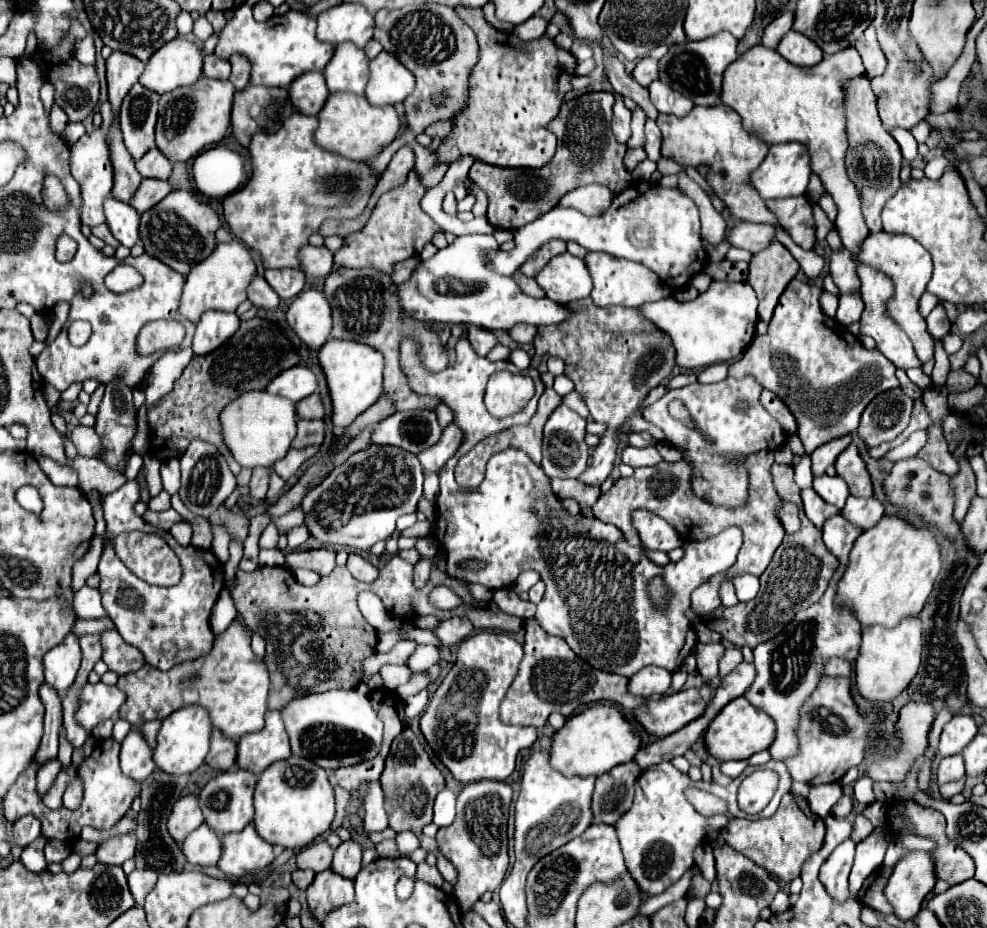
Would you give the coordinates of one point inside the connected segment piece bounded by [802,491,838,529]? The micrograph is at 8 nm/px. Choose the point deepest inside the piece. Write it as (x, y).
(817, 511)

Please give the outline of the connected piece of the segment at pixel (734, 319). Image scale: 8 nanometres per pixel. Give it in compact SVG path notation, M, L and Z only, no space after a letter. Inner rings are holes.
M712 281L708 291L692 301L676 301L672 297L644 303L638 311L658 329L670 335L676 349L676 363L686 369L706 367L722 361L736 361L756 335L758 299L748 283Z

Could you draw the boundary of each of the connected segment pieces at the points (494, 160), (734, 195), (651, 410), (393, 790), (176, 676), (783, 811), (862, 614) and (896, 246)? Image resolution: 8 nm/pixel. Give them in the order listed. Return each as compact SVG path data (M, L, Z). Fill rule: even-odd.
M456 7L458 17L462 17L478 37L480 57L468 79L468 101L462 111L456 111L452 121L452 131L440 141L436 149L436 163L454 163L464 155L474 157L496 167L532 167L538 169L546 165L556 151L556 135L546 129L546 125L558 115L566 93L572 91L572 79L576 71L576 57L558 47L550 35L542 35L536 41L522 41L514 33L498 31L490 25L482 9Z
M716 105L716 107L694 107L684 119L678 119L676 115L658 115L656 119L660 131L662 131L662 157L670 157L676 163L684 167L698 167L708 165L708 183L716 191L716 195L726 203L730 213L736 219L742 221L754 221L754 223L770 223L776 229L776 241L780 241L788 251L794 255L794 259L800 263L802 271L808 275L808 279L816 279L822 273L824 259L816 251L806 251L798 247L786 231L782 231L778 219L774 219L774 213L766 207L764 199L758 195L758 191L750 183L750 173L762 163L766 157L768 145L742 125L742 117L726 107L726 105Z
M748 375L742 379L728 377L726 381L712 385L702 385L696 381L688 387L668 391L662 399L658 399L656 403L652 403L642 411L642 417L660 427L666 433L666 441L676 449L682 449L684 457L692 463L694 467L692 487L698 497L724 507L736 507L746 503L749 479L746 469L742 467L744 459L750 453L758 453L762 449L778 449L784 445L786 433L782 425L760 405L758 401L760 393L762 385L750 379ZM672 399L680 399L684 403L694 421L694 427L688 427L670 415L668 405ZM740 399L746 399L750 403L746 415L738 415L734 409L734 405ZM727 454L739 457L730 460L726 457Z
M404 729L390 747L390 755L386 759L386 767L382 773L382 789L384 789L384 807L390 815L390 829L396 833L400 831L412 831L420 839L420 847L428 853L438 855L438 847L434 839L428 839L422 833L422 827L432 821L432 805L436 795L444 789L444 775L442 771L432 763L430 755L418 741L418 737L412 733L412 729Z
M234 619L232 625L216 637L208 655L180 663L170 671L158 671L144 665L134 673L122 675L118 687L128 695L128 699L120 709L120 717L130 721L134 727L140 727L152 719L162 721L186 705L202 705L210 711L214 727L222 729L230 739L240 739L242 735L264 727L268 685L268 669L264 659L256 657L250 647L250 631L240 623L240 619Z
M786 793L782 797L778 811L770 819L762 819L762 821L730 819L730 823L722 831L722 835L724 835L724 841L734 851L746 855L750 861L754 861L758 867L764 867L766 871L774 873L778 879L790 883L792 879L800 877L804 859L810 857L814 851L818 851L818 847L822 847L824 831L826 831L824 821L810 811L808 801L800 795Z
M884 515L874 527L864 531L852 551L850 551L850 563L844 573L844 577L838 583L838 603L852 607L856 611L858 621L862 627L866 625L884 625L884 627L894 627L900 623L900 619L918 615L928 599L928 595L934 589L936 577L940 575L942 561L940 561L942 547L938 543L936 533L930 527L912 527L906 519L898 515Z
M880 231L880 233L874 233L874 235L866 237L866 241L862 243L862 251L860 251L858 259L872 265L874 269L880 269L882 273L886 273L894 281L896 293L894 293L894 299L888 303L888 313L890 313L890 317L894 317L894 321L912 339L918 359L924 365L928 361L932 361L934 359L934 339L930 337L930 333L926 329L924 317L918 313L918 299L924 293L924 289L930 281L930 275L932 275L930 253L924 247L920 247L920 243L916 239L912 239L910 235Z

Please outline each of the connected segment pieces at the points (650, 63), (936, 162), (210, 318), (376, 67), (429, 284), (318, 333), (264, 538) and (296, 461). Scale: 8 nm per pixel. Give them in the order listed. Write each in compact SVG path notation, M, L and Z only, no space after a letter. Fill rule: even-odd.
M646 57L642 61L638 61L636 69L632 71L634 81L638 81L642 87L648 87L652 81L658 79L658 59Z
M934 157L934 159L930 159L928 163L926 163L926 167L924 167L924 173L926 173L926 177L928 179L940 179L942 177L942 173L944 173L944 169L948 167L948 161L944 159L944 157Z
M226 311L202 313L198 327L196 327L194 343L192 343L194 353L206 355L206 353L214 351L216 347L220 347L226 339L230 339L234 335L234 331L238 329L238 323L240 323L240 319L236 313L226 313Z
M382 51L370 61L370 83L366 87L366 99L372 105L402 103L406 95L414 91L414 75L394 59L388 51Z
M462 235L448 247L440 249L432 259L420 261L410 281L398 285L400 305L406 315L432 323L474 323L486 329L510 331L518 323L542 327L558 325L570 317L570 307L550 299L528 297L514 277L498 275L488 263L488 253L496 251L498 243L492 235Z
M322 289L302 291L286 313L288 325L310 347L320 349L332 333L332 311Z
M270 523L270 525L264 529L264 533L260 535L258 547L260 547L260 549L270 549L270 547L276 547L276 541L278 541L278 529L276 529L276 525Z
M304 447L304 449L290 449L288 451L288 455L282 459L282 461L278 461L278 463L274 463L274 471L286 481L286 479L290 479L310 457L314 457L318 453L318 447Z

